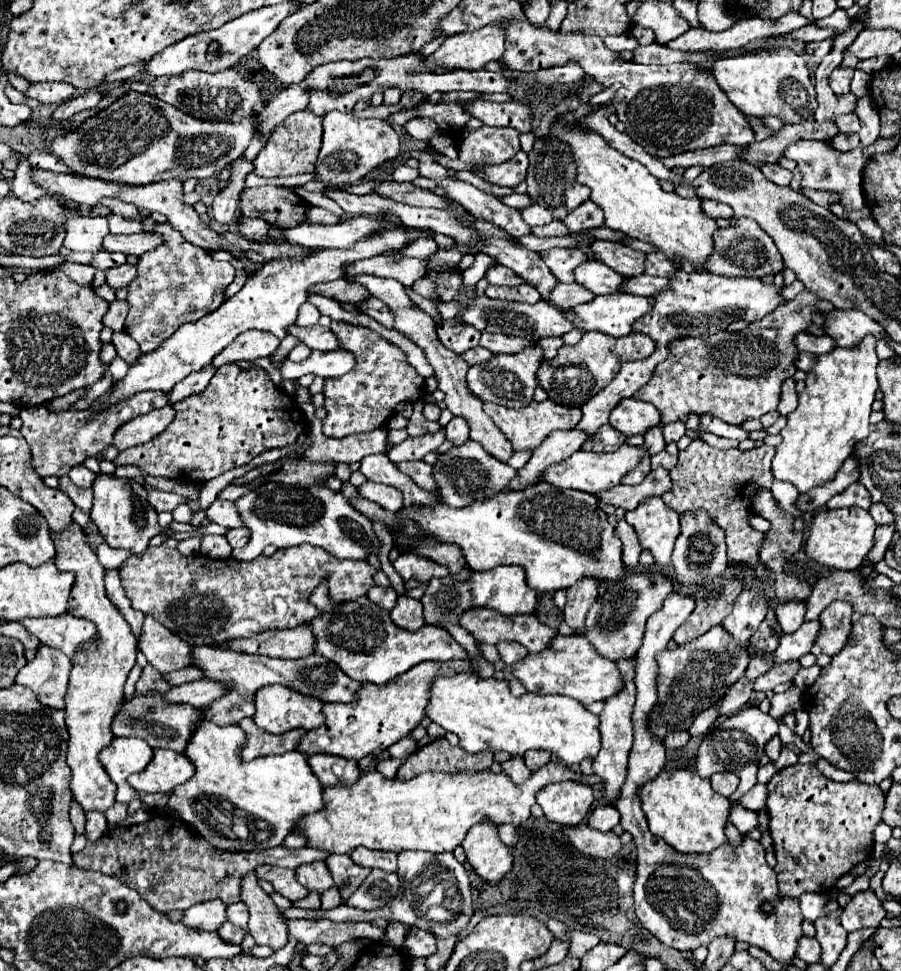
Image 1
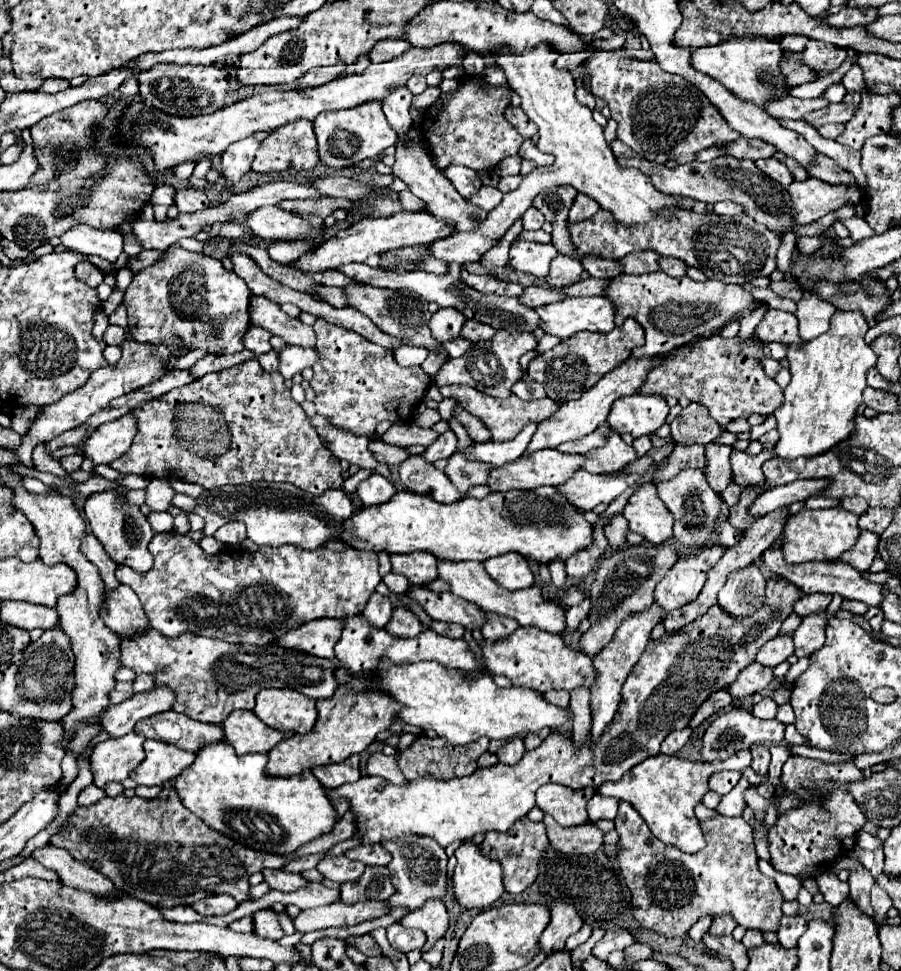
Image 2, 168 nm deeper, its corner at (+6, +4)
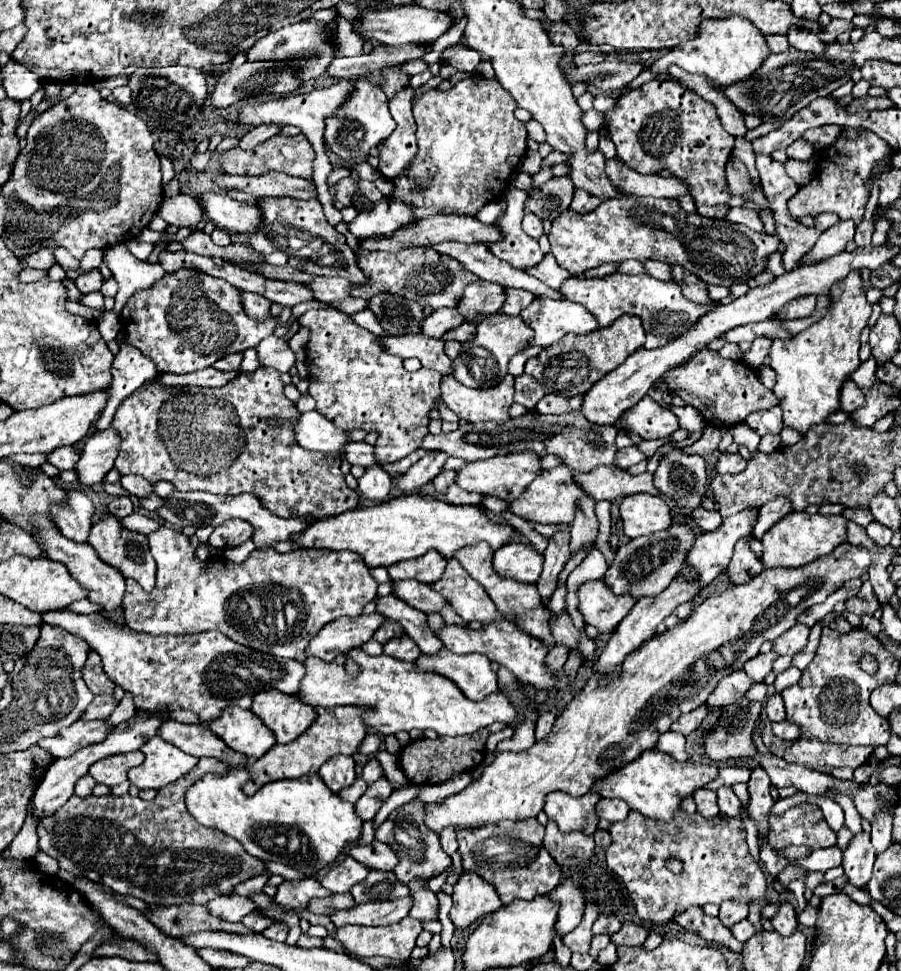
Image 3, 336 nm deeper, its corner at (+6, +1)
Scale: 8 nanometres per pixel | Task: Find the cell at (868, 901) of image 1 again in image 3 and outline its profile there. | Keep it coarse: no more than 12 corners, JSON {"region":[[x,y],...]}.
{"region":[[865,831],[853,835],[841,863],[849,883],[865,887],[875,849]]}

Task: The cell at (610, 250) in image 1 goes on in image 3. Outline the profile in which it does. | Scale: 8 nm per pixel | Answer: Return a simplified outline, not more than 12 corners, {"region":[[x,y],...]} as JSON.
{"region":[[645,261],[647,275],[671,281],[671,267],[659,261]]}

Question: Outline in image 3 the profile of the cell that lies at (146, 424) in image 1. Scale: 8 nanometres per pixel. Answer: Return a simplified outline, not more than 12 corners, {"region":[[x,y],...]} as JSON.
{"region":[[109,427],[93,433],[77,461],[83,487],[113,469],[119,435]]}

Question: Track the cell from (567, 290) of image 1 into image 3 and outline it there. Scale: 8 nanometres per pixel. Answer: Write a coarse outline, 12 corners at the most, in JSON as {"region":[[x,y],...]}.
{"region":[[507,289],[503,313],[519,315],[535,295],[529,291]]}

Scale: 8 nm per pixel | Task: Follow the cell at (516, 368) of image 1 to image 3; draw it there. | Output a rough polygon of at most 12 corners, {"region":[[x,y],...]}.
{"region":[[487,315],[461,343],[453,377],[493,387],[533,331],[521,317]]}

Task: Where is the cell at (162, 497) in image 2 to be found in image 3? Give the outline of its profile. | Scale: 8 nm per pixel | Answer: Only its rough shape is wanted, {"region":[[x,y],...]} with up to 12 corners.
{"region":[[121,475],[121,485],[137,497],[147,497],[151,483],[143,477]]}

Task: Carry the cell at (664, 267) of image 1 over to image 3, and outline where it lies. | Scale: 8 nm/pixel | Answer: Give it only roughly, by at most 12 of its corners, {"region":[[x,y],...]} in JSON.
{"region":[[673,265],[673,281],[695,303],[709,303],[707,283]]}

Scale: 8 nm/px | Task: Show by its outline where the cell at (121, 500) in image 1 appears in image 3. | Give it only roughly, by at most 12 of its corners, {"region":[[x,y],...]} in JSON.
{"region":[[113,515],[91,527],[87,543],[99,559],[147,593],[155,559],[147,537]]}

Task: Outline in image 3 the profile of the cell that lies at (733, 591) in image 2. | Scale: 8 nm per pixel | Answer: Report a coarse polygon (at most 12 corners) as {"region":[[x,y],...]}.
{"region":[[753,533],[735,543],[727,575],[733,585],[763,571],[749,547]]}

